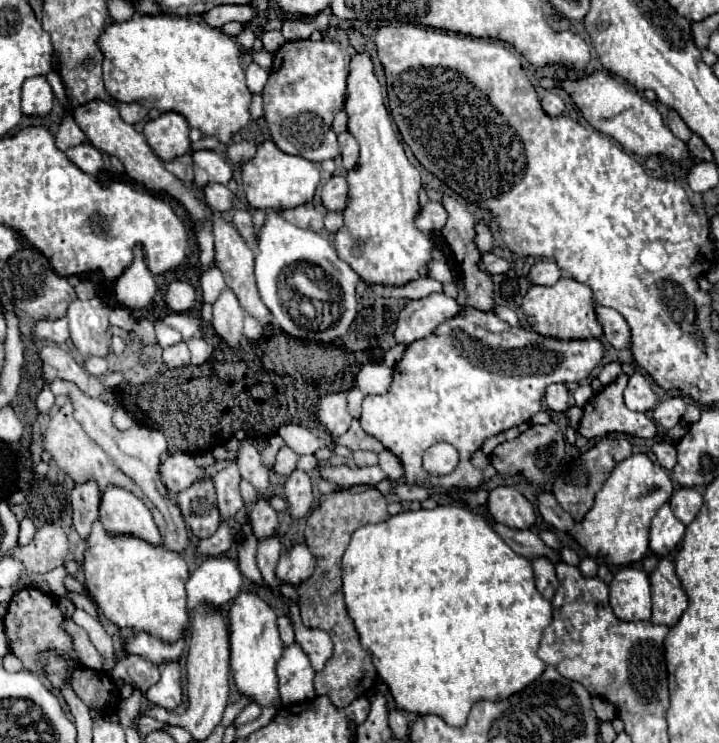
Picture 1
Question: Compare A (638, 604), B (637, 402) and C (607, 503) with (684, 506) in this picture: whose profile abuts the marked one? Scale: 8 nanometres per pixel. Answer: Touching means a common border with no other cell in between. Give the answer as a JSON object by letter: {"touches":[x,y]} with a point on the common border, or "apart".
{"A":"apart","B":"apart","C":{"touches":[672,493]}}

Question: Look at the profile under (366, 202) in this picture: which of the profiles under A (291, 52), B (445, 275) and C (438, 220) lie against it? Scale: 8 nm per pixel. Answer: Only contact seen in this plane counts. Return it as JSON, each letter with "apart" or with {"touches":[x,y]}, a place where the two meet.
{"A":{"touches":[346,82]},"B":{"touches":[428,265]},"C":{"touches":[417,226]}}

